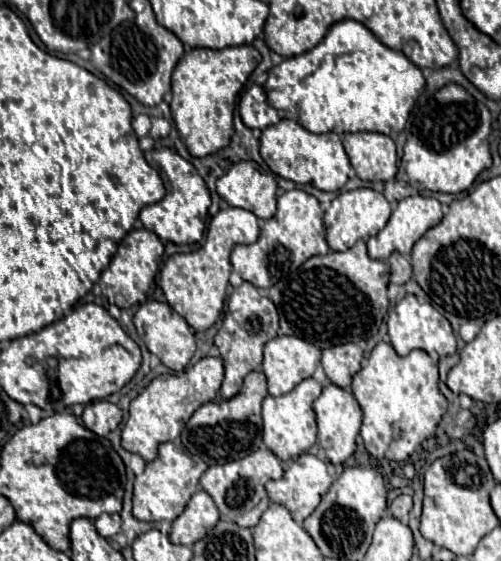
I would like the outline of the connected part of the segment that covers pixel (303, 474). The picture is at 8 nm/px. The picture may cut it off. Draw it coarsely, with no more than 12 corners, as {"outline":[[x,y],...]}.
{"outline":[[303,453],[265,485],[273,503],[301,525],[333,479]]}

